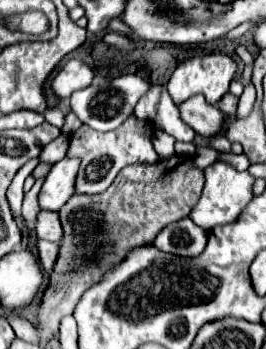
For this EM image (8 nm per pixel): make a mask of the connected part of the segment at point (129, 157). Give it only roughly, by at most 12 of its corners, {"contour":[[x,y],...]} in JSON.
{"contour":[[130,116],[112,132],[82,124],[78,194],[104,192],[136,162],[158,162],[152,128]]}

